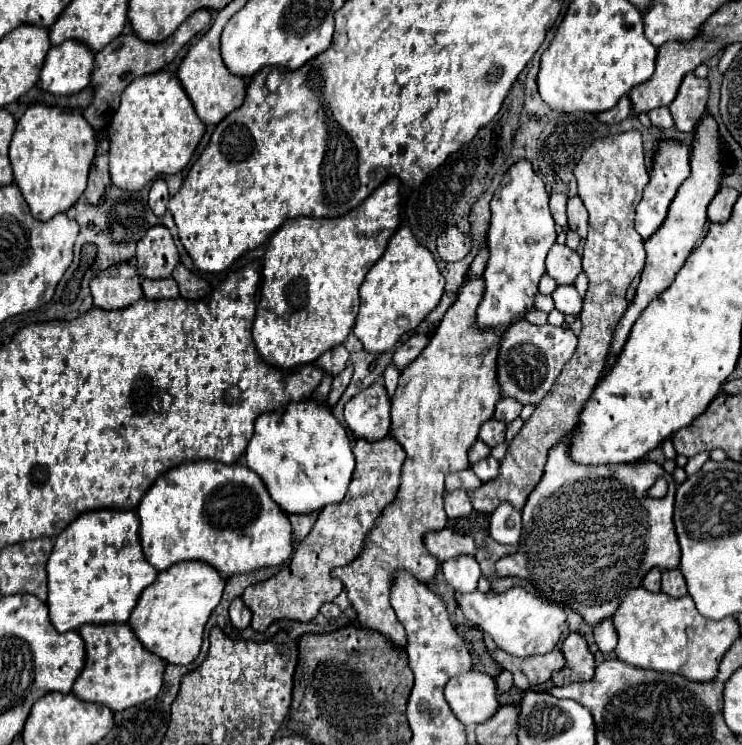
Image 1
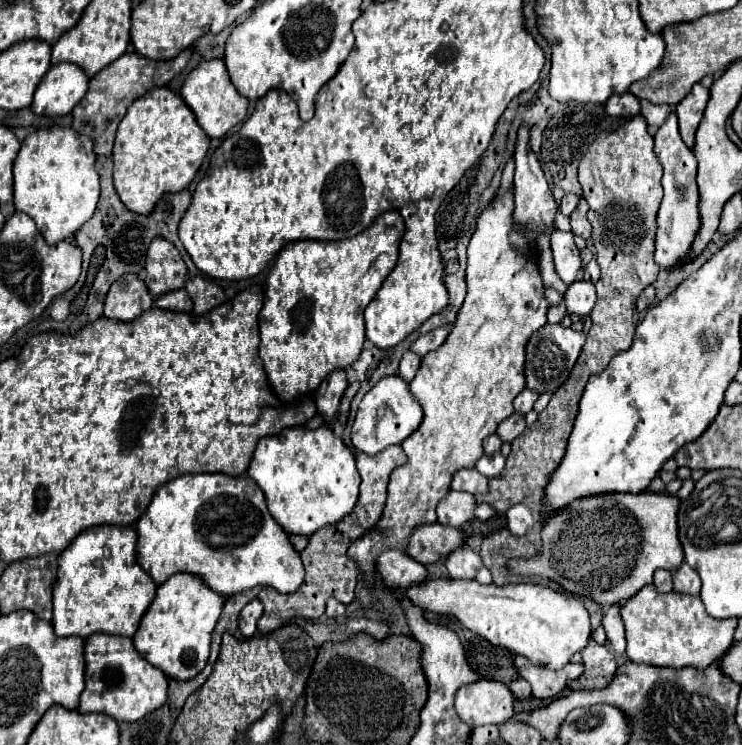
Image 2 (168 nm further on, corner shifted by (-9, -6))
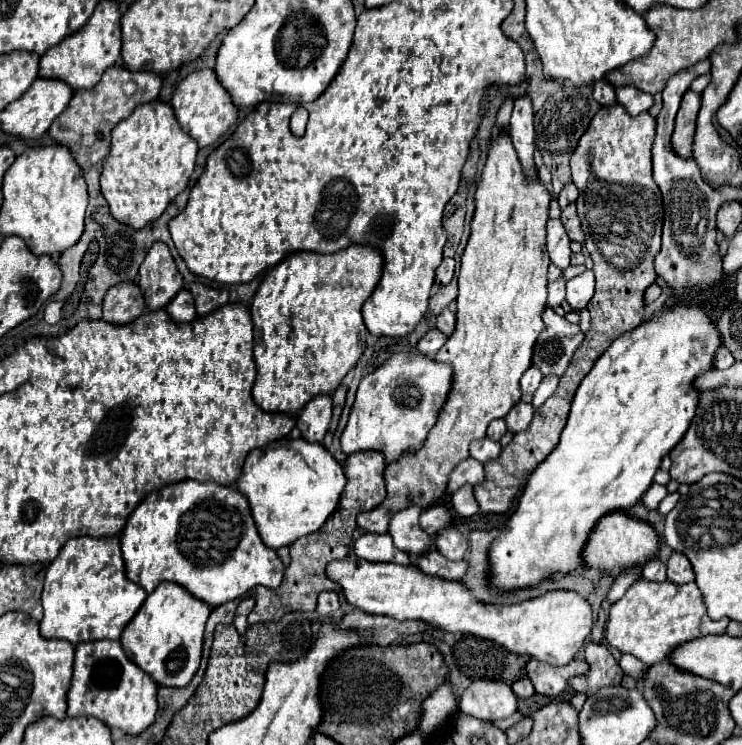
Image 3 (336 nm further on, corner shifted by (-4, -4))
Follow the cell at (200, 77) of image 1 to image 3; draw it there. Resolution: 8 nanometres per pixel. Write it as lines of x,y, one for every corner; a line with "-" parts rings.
199,69
199,71
193,71
191,75
187,75
177,85
173,99
171,99
171,107
175,109
175,115
177,115
183,131
187,135
191,135
199,143
199,147
207,147
207,145
215,143
237,121
237,107
233,105
227,89
219,83
213,69

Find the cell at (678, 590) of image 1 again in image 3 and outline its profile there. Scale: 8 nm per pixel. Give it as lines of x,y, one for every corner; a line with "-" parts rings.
673,553
671,555
671,559
667,563
667,579
673,581
673,583
679,583
679,585
695,581
693,567
683,553

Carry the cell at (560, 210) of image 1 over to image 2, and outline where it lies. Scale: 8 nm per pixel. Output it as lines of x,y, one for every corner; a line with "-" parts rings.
566,193
564,197
562,197
562,201
560,201
560,211
568,217
572,211
574,211
574,207
578,205
578,201
580,201
580,197
578,195
572,195
572,193

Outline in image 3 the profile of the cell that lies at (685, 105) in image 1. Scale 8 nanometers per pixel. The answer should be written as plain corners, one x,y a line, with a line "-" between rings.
687,91
683,95
677,119
675,119
675,131
671,137
671,145
679,157
691,157
691,143
695,133
695,119
701,107
701,95
695,91

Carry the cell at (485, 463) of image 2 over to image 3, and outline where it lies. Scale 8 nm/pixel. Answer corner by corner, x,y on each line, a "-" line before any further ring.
487,437
471,443
471,457
477,459
479,463
489,463
489,461
497,459
499,453
501,453
501,445
497,441
487,439

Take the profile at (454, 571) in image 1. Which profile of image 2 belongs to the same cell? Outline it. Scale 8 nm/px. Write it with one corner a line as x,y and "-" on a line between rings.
468,545
452,551
446,559
446,567
452,579
474,579
480,563
482,563
480,555
474,553

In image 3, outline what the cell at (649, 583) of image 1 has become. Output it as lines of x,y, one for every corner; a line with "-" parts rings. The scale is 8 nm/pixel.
655,559
643,567
643,579
647,579
647,581
665,581
667,579
665,573
667,573
667,565
659,559

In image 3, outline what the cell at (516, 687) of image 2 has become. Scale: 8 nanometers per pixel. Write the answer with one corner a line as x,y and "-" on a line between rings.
523,677
523,679
519,679
519,681
515,681
513,685
513,691
515,691
515,695
519,697
519,699
525,699
525,697
531,697
533,693
535,693
535,689
533,689
533,685
531,685
531,681
527,679
527,677

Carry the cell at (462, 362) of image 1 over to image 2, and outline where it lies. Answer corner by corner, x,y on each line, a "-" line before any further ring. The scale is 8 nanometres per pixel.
508,189
504,195
494,195
486,209
478,217
478,227
468,243
468,267
466,267
466,299
458,311
456,323
452,327
450,337
444,341
438,351
430,351
422,357
422,365
416,377
410,381
410,389
414,397
418,397
424,409
424,421
414,435
410,435
402,449
408,461
396,467
390,475
388,483
388,499
384,513
376,527
356,539
348,553
356,563
364,569
364,581
368,587
374,585
374,559
378,553
386,549
404,551
414,527
434,523
436,521
436,505
450,491
452,475
458,469
474,467
476,461
484,455
482,441
486,435
494,433
498,425
514,413
512,401
526,387
524,377
524,361
526,361
526,343
542,325
546,325
548,301
544,295
544,283
540,277
538,257
520,253
510,243
510,231
514,231
514,191

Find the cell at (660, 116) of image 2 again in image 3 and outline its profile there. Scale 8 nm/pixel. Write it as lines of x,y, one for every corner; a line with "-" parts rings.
619,87
619,89
615,89
615,93
617,93
617,101
631,115
639,115
639,113
649,111
653,107
653,97
649,93
639,91
637,87

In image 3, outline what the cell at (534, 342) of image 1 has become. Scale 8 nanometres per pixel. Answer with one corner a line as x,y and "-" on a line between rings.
551,307
543,313
545,331
539,335
533,347
533,365
543,373
543,377
561,377
583,341
583,331
579,325
571,325
565,317
559,317

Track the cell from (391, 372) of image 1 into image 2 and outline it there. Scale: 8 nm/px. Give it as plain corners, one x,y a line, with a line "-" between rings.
406,351
404,357
402,357
402,361
400,361
400,375
406,381
410,381
416,375
418,367
420,367
420,357
414,351

